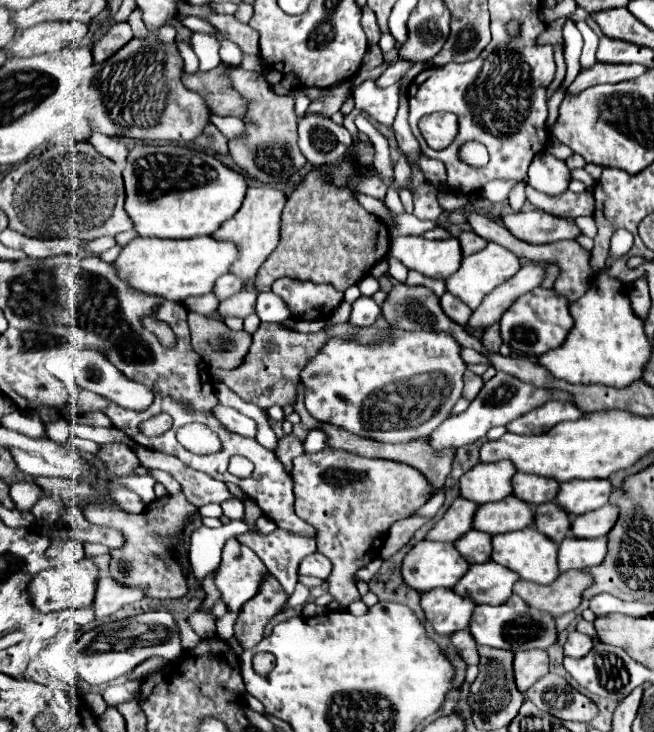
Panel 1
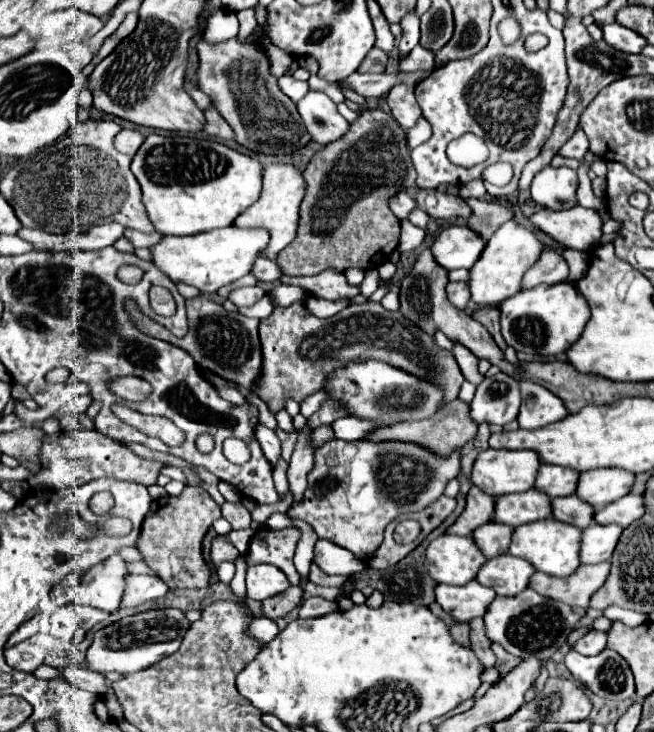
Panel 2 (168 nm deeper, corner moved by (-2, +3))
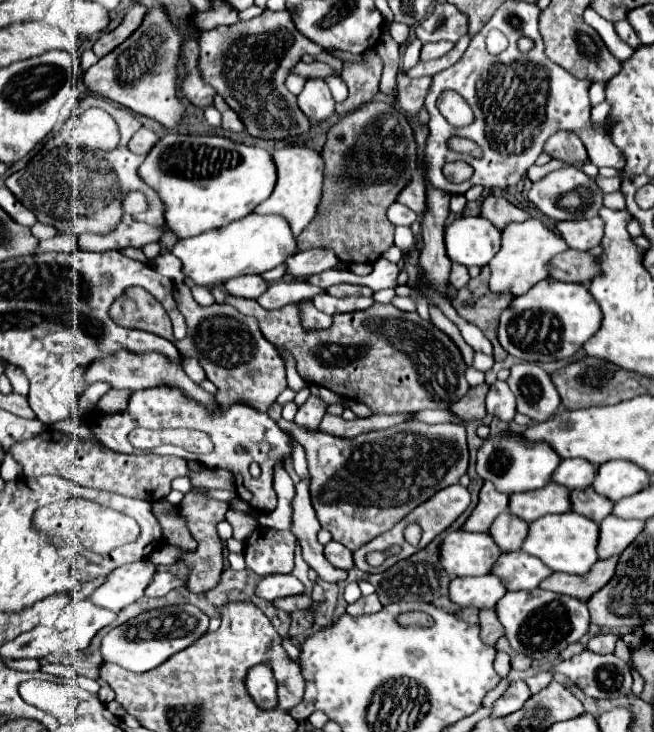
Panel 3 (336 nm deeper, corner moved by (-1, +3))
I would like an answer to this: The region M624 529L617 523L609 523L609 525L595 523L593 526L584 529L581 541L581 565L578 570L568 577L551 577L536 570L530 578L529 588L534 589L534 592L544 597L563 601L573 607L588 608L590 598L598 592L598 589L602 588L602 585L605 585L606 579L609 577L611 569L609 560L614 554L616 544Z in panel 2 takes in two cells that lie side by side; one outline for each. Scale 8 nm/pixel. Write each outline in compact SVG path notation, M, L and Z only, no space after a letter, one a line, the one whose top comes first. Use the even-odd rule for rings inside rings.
M595 523L584 529L581 541L581 564L609 561L624 529L617 523L609 525Z
M611 562L581 564L575 573L568 577L551 577L535 571L530 578L529 588L550 599L563 601L573 607L588 608L590 598L605 585L609 577Z

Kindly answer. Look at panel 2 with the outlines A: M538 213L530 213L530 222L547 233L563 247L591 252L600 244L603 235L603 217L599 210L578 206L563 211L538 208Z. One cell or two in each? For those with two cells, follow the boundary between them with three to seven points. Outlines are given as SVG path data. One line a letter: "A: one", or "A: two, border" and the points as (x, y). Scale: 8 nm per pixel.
A: one

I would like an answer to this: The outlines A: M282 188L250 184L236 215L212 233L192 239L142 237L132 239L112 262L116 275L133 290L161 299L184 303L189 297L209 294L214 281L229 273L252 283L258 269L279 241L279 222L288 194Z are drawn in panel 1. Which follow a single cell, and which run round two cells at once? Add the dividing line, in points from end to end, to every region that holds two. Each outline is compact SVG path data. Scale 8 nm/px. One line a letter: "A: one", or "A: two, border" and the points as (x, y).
A: two, border (210, 236), (219, 240), (230, 241), (235, 246), (237, 255), (229, 266), (229, 272)

